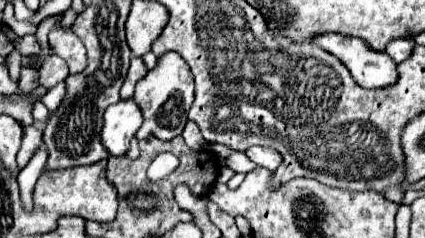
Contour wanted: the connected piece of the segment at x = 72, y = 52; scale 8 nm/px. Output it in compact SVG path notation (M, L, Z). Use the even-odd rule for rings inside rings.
M61 22L57 24L55 32L49 32L49 44L53 46L57 56L65 58L71 74L83 72L87 68L87 54L83 42L79 40L79 36L73 34L73 30L65 30Z

